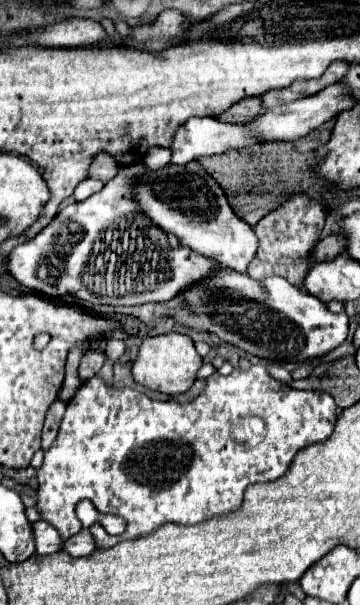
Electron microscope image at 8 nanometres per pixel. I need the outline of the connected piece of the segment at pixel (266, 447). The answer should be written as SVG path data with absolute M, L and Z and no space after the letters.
M252 365L250 371L234 369L228 377L214 373L206 381L202 395L190 403L152 401L136 389L114 389L102 383L102 379L92 377L68 401L60 433L44 453L44 465L38 469L40 491L36 507L42 519L52 523L62 539L82 531L82 523L76 517L76 505L82 499L92 501L102 515L112 513L126 519L126 531L122 535L108 535L100 523L88 527L100 549L146 537L166 523L196 525L236 511L250 483L282 477L300 449L322 443L332 435L334 423L336 403L328 393L290 389L286 383L272 379L262 365Z

